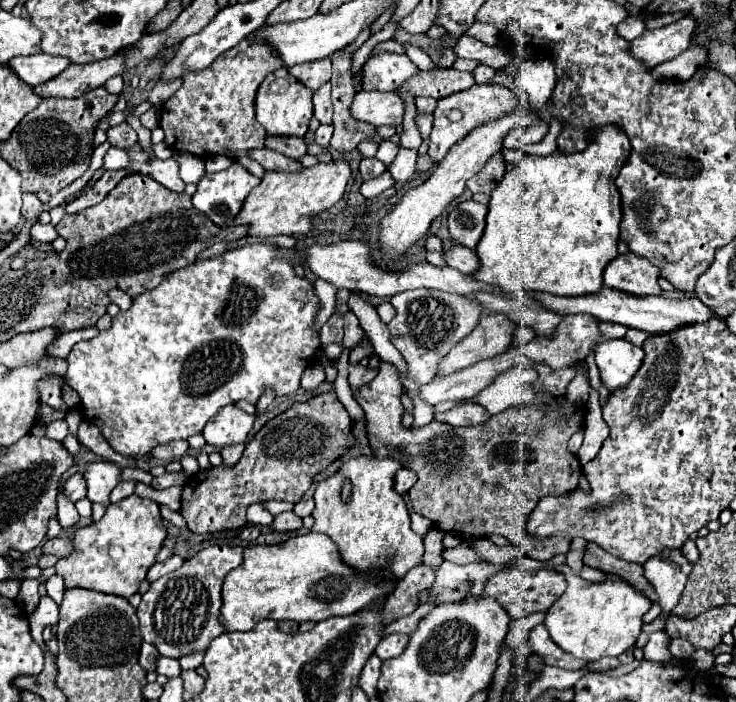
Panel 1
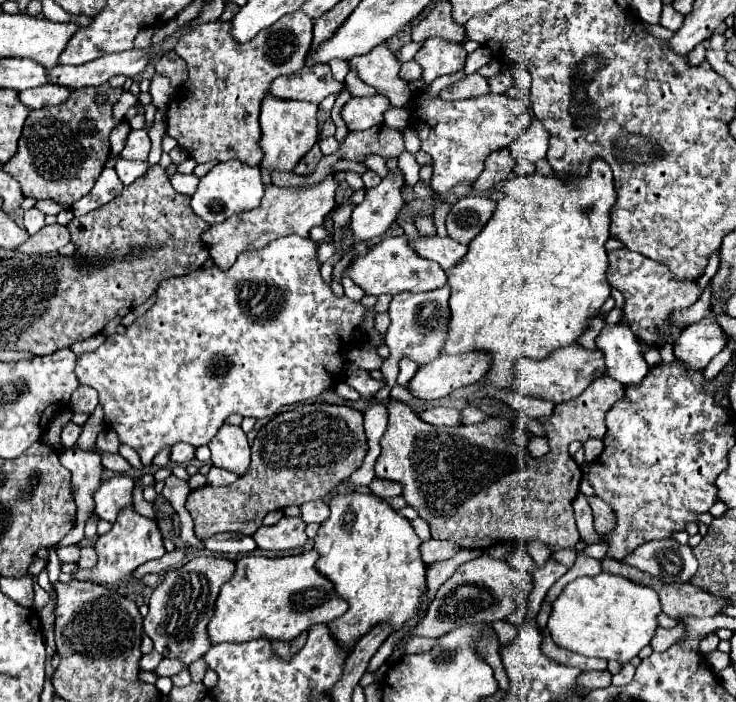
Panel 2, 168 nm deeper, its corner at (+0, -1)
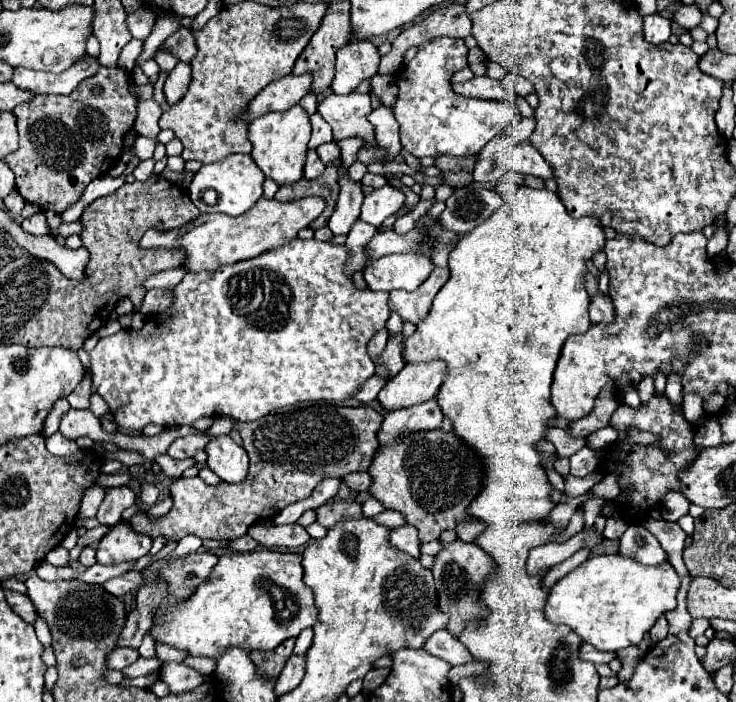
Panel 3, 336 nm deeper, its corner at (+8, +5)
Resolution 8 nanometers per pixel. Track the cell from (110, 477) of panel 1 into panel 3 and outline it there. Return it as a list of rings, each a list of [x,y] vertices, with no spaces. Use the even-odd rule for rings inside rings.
[[[110,487],[110,489],[106,489],[106,495],[104,495],[104,501],[98,509],[96,519],[102,525],[112,527],[120,521],[124,509],[134,505],[134,501],[136,501],[136,497],[128,487]]]

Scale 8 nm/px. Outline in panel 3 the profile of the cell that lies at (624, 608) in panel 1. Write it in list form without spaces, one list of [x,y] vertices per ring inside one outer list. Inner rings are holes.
[[[596,555],[596,557],[590,557],[588,561],[584,561],[578,569],[570,571],[566,577],[562,577],[562,579],[552,587],[552,591],[550,591],[548,599],[546,599],[544,615],[546,615],[546,619],[548,619],[550,623],[556,623],[556,625],[568,625],[568,627],[570,627],[570,629],[572,629],[582,641],[594,645],[594,647],[600,649],[600,651],[618,651],[618,649],[624,649],[624,647],[630,647],[630,645],[638,645],[638,643],[644,639],[644,635],[652,629],[654,621],[656,621],[664,611],[670,611],[670,609],[676,607],[676,593],[678,593],[678,587],[680,587],[680,577],[676,575],[676,571],[672,569],[670,563],[664,563],[664,565],[658,565],[658,567],[644,567],[644,565],[640,567],[638,561],[624,559],[624,557],[620,557],[620,555]]]

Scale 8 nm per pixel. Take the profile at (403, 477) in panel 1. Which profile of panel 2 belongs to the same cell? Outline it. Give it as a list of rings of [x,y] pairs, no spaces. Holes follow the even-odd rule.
[[[374,479],[368,489],[372,491],[372,495],[380,497],[380,499],[390,499],[390,497],[396,497],[402,493],[402,487],[400,483],[394,483],[394,481],[388,481],[388,479]]]

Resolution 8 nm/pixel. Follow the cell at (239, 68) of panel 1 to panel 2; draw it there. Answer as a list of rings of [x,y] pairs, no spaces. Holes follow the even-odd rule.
[[[294,11],[292,15],[284,15],[272,27],[262,29],[254,39],[248,43],[236,43],[232,39],[232,25],[222,21],[212,21],[208,25],[196,25],[188,35],[180,37],[174,51],[188,63],[190,77],[180,95],[170,101],[168,109],[168,135],[174,137],[184,149],[188,149],[190,157],[198,163],[206,161],[228,161],[240,159],[248,165],[258,165],[262,159],[262,149],[258,147],[260,141],[260,103],[262,97],[268,93],[270,83],[280,75],[292,75],[304,67],[306,55],[312,43],[312,17],[304,15],[302,11]]]

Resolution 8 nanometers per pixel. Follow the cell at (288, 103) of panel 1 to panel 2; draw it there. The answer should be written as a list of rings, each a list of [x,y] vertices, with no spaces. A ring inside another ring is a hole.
[[[266,95],[262,101],[262,113],[260,113],[260,149],[264,153],[260,161],[260,169],[272,171],[294,171],[296,163],[312,149],[312,145],[318,141],[318,121],[316,121],[318,107],[306,101],[282,101],[272,95]]]

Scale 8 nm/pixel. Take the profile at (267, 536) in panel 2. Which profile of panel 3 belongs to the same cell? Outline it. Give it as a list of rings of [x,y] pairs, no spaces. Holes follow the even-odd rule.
[[[256,523],[248,529],[248,535],[262,547],[298,547],[310,541],[310,535],[298,523],[292,525],[262,525]]]

